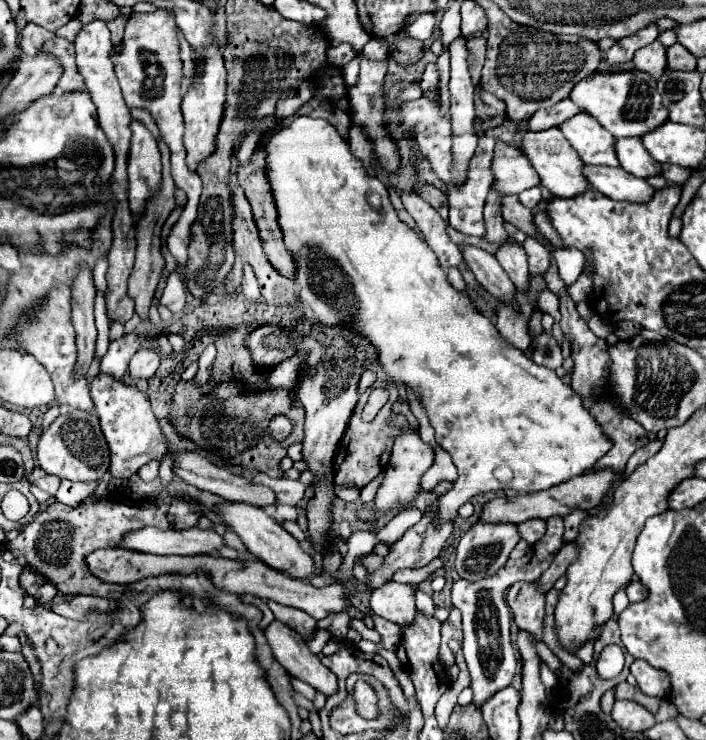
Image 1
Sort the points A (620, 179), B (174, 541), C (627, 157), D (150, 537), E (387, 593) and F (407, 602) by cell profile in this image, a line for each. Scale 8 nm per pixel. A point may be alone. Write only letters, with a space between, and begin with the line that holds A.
A
B D
C
E F

